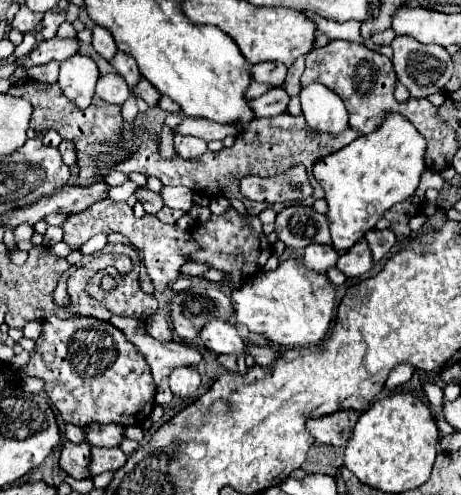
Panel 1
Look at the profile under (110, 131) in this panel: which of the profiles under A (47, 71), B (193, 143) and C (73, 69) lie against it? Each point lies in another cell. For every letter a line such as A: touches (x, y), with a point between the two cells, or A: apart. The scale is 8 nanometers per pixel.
A: touches (41, 81)
B: apart
C: touches (72, 101)

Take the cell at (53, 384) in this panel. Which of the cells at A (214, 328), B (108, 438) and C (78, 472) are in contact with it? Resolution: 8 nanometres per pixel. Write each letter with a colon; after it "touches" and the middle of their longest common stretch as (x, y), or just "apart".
A: apart
B: touches (105, 424)
C: apart

